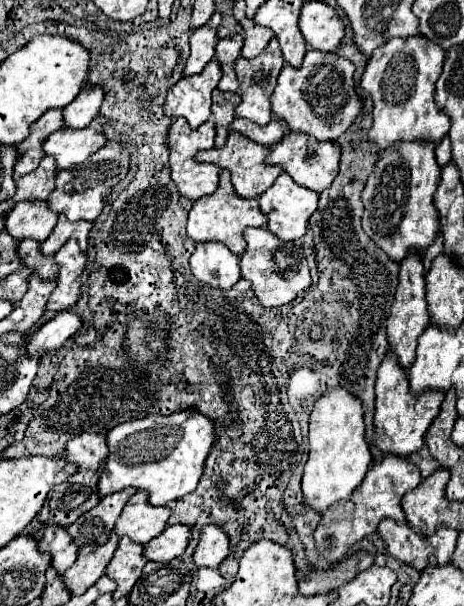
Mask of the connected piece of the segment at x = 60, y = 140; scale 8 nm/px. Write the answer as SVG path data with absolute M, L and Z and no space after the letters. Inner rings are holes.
M61 128L43 142L43 152L45 156L51 156L55 160L55 170L61 172L61 170L73 170L75 166L83 164L103 144L105 136L91 128L83 130Z

